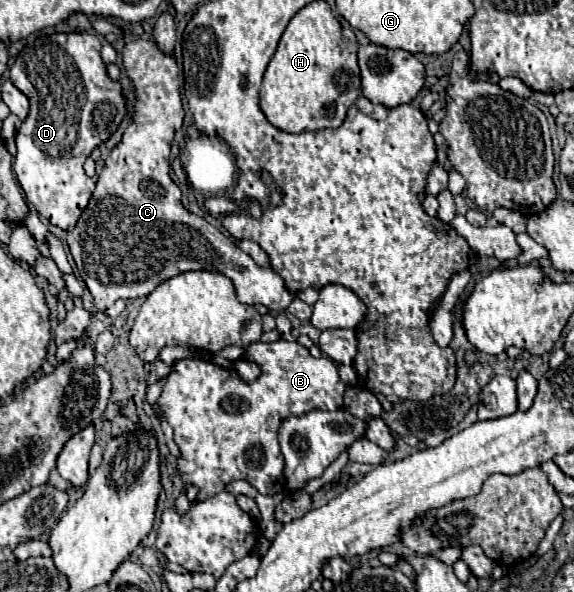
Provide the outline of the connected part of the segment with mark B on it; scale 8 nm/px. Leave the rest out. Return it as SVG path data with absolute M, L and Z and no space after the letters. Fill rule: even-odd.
M254 342L246 348L244 360L258 362L260 376L252 384L244 384L234 370L220 368L216 364L210 364L210 360L204 358L186 358L172 364L170 374L166 376L166 382L162 386L160 394L160 408L164 412L164 418L174 428L174 440L182 452L182 458L178 460L178 470L184 478L184 484L198 486L200 494L198 500L210 498L210 494L218 494L224 490L224 486L232 480L246 480L250 482L260 494L276 494L278 488L284 490L286 478L284 478L284 456L278 446L276 432L288 416L294 414L306 414L310 410L338 410L344 406L344 390L346 384L338 376L338 368L330 358L312 358L310 352L300 346L298 342Z

